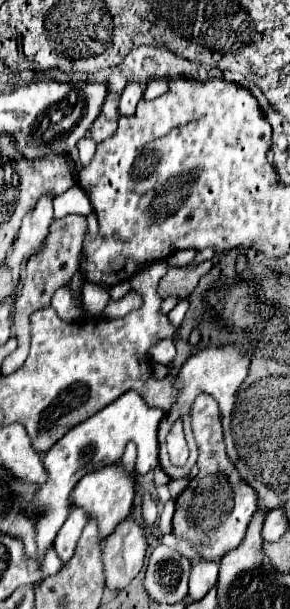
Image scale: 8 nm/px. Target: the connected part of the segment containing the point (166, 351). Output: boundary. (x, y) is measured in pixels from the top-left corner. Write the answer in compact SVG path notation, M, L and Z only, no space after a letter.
M171 339L159 341L157 345L151 347L151 359L163 365L171 365L175 359L175 343Z

